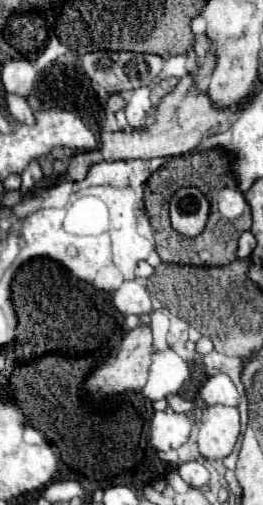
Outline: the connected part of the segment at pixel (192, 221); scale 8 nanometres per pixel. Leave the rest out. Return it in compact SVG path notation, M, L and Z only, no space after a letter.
M197 187L179 189L169 203L171 225L177 233L191 233L191 237L205 231L209 219L209 203Z

